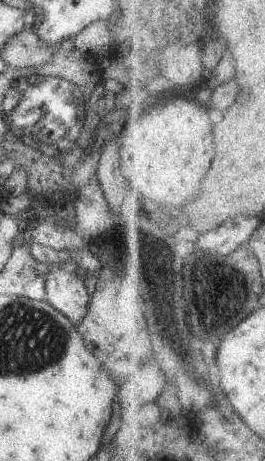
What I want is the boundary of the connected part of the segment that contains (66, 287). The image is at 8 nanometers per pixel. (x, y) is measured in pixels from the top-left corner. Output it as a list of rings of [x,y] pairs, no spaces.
[[[50,264],[43,300],[77,325],[88,313],[90,294],[80,274]]]

